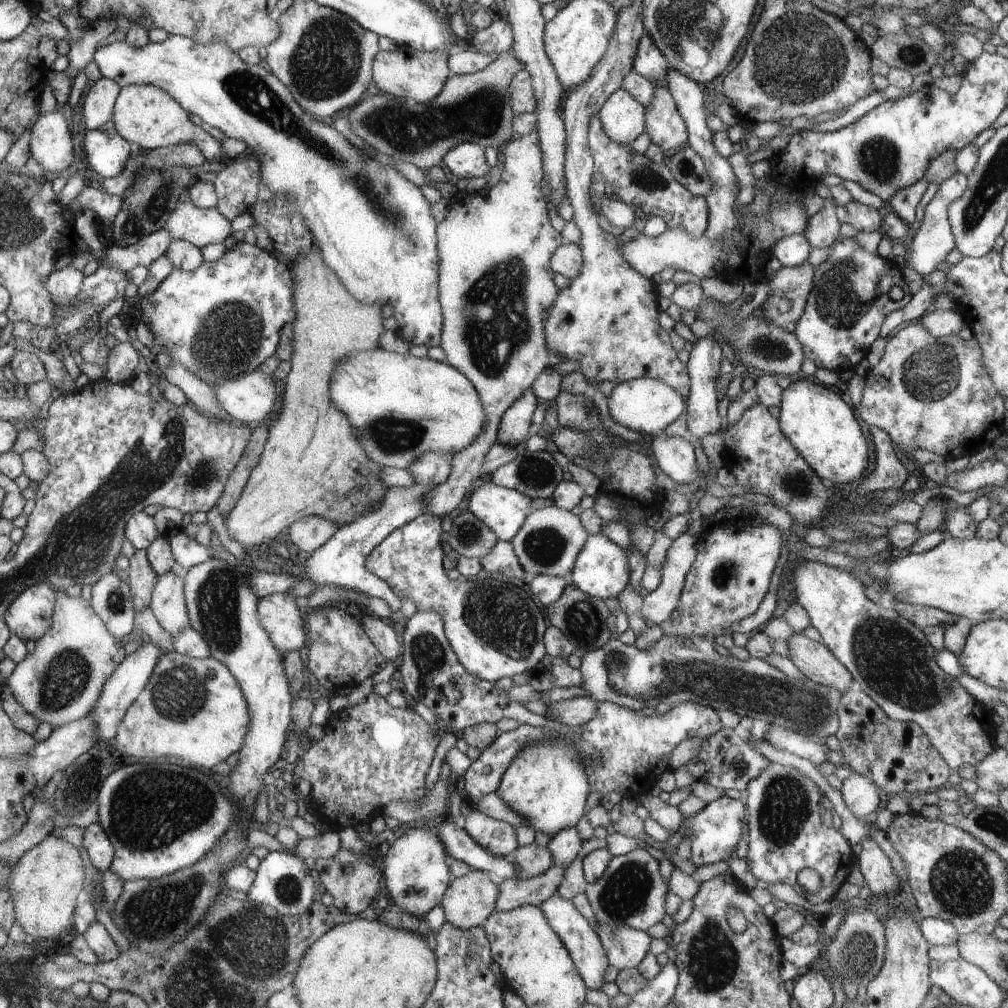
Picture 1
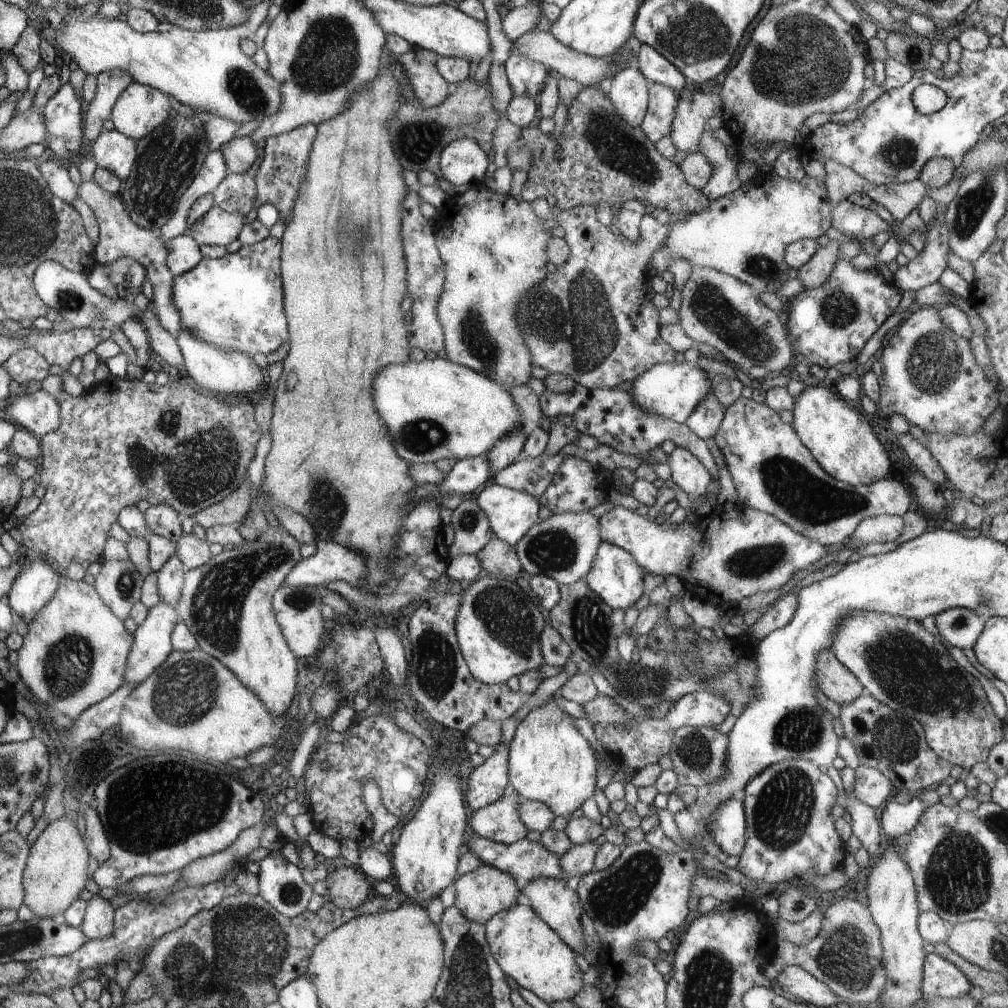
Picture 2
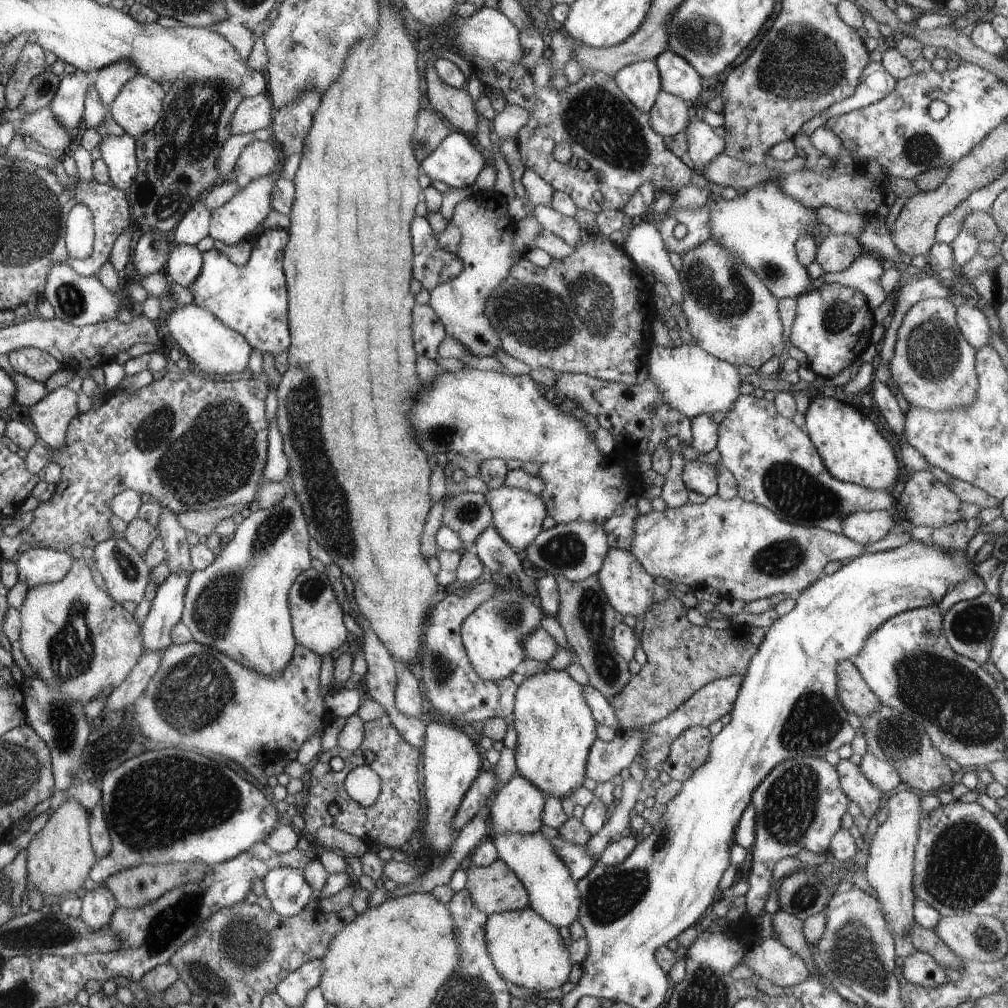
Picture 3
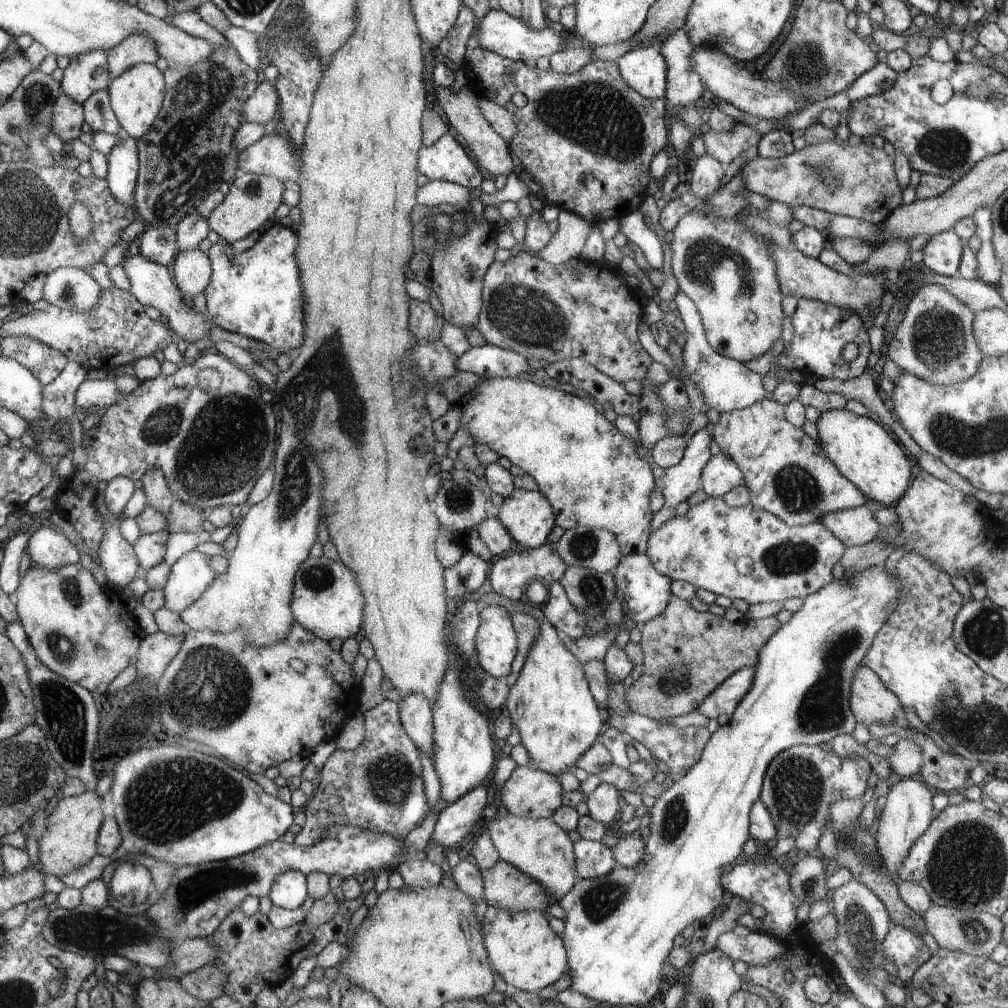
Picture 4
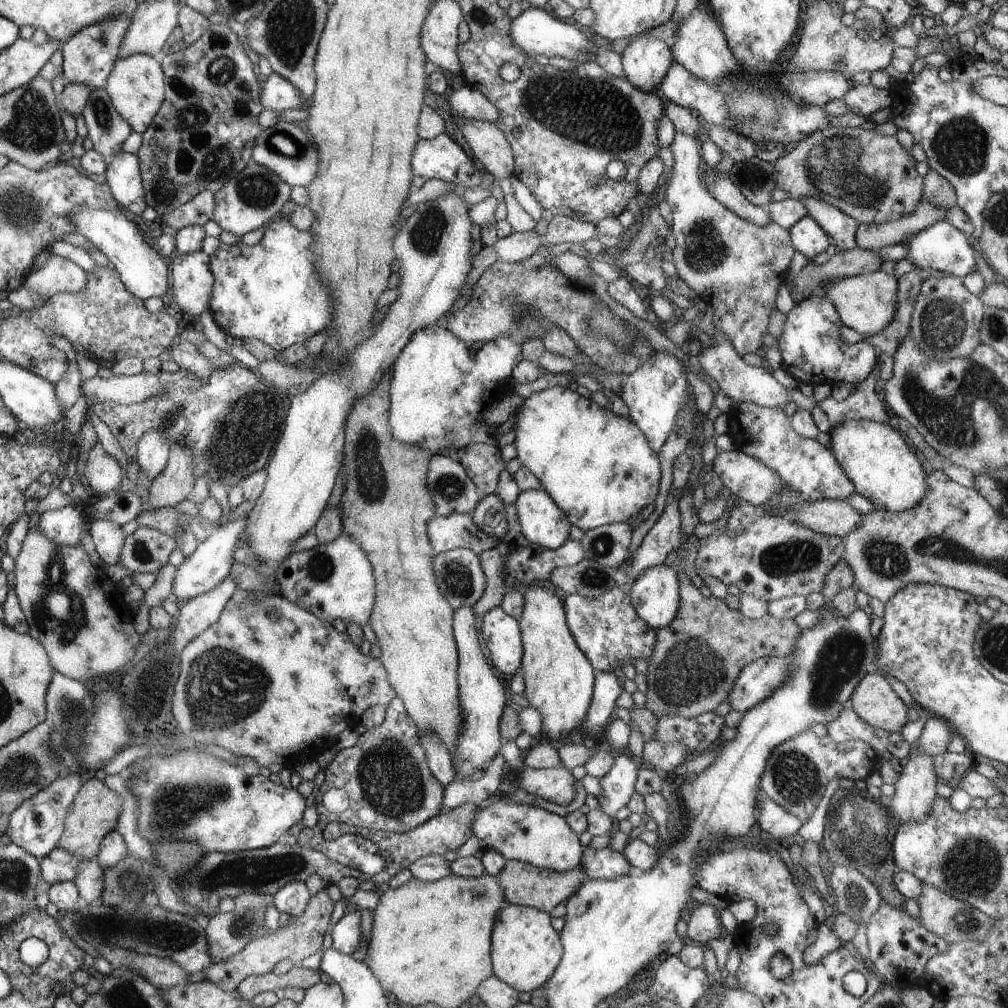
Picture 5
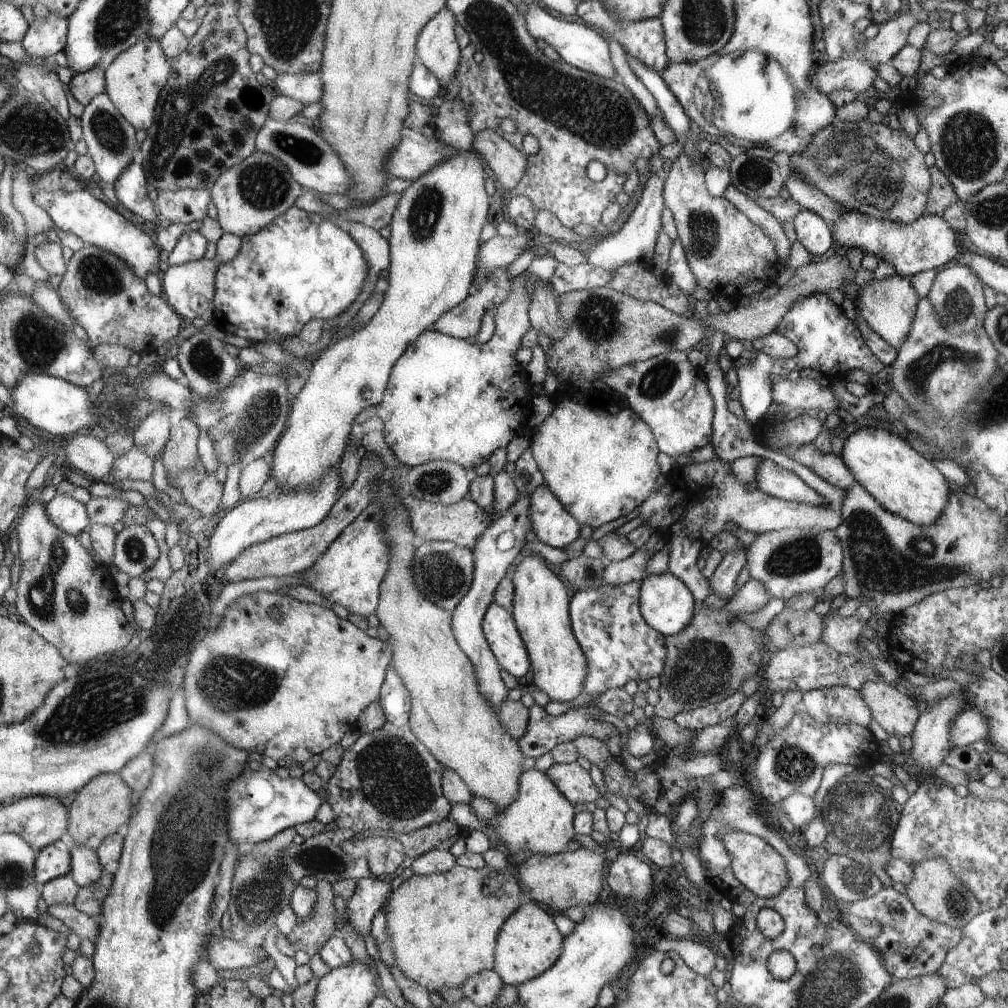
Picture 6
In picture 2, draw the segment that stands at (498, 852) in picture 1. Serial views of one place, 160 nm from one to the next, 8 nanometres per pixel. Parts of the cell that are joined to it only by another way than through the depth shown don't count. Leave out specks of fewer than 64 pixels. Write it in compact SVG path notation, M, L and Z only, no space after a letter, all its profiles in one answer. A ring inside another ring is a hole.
M513 792L510 797L500 797L496 802L471 813L473 834L482 838L511 845L526 838L529 830L521 819L517 806L522 798Z

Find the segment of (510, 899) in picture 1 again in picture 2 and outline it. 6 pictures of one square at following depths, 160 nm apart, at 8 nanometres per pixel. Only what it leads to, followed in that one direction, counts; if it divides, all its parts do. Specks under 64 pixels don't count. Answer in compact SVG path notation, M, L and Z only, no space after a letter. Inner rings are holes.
M593 842L572 845L560 858L560 868L566 879L582 878L593 870L597 846Z

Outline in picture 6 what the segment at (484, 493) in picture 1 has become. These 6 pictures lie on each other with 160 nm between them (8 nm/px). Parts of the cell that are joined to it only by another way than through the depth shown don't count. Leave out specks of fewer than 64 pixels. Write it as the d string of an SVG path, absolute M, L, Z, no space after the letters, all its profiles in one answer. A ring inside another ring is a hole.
M545 485L531 494L530 522L537 540L552 548L564 549L580 538L582 522L578 522Z

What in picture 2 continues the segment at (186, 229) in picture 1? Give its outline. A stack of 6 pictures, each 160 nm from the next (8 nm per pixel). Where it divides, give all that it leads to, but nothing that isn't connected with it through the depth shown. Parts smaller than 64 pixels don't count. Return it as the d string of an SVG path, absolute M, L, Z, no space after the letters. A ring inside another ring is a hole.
M215 204L189 228L188 235L199 245L228 246L232 240L238 238L244 226L242 217L245 216L226 212Z

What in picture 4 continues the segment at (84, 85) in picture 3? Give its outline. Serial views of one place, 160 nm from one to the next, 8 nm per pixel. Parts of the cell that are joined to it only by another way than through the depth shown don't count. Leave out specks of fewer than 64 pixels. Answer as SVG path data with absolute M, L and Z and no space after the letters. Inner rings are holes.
M90 50L70 58L60 82L62 94L83 104L97 91L106 91L111 81L108 68L108 50Z

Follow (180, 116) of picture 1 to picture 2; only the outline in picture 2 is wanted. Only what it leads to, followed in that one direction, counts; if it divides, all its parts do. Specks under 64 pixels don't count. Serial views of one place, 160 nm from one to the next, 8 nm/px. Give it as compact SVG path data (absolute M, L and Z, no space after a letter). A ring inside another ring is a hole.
M133 80L118 97L109 119L118 132L137 141L164 125L170 114L167 94ZM249 136L234 137L216 151L224 155L225 166L230 173L252 171L261 160L262 154Z

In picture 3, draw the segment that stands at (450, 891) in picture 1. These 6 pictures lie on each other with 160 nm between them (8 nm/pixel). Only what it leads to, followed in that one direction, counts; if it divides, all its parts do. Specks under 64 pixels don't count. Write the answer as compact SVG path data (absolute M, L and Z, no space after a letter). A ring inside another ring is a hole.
M502 860L486 867L472 866L466 869L466 876L465 888L473 895L478 910L487 916L530 907L525 884Z

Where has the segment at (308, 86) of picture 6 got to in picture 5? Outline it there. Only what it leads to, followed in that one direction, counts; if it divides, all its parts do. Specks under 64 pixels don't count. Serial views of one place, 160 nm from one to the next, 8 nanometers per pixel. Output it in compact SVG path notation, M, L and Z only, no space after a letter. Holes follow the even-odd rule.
M275 73L264 79L261 96L262 106L276 112L303 109L308 104L294 84Z

